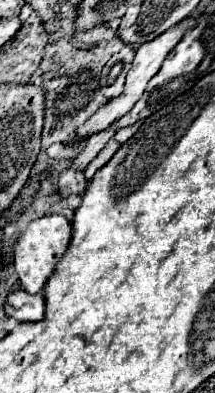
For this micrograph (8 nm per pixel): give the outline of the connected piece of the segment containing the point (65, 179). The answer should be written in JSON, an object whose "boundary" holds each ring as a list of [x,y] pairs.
{"boundary":[[[70,165],[58,179],[58,193],[66,199],[70,195],[80,195],[88,187],[88,179],[84,175],[84,169],[76,169]]]}

